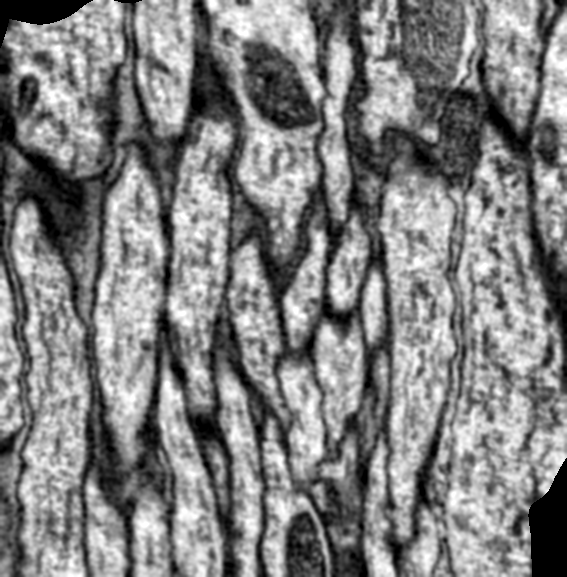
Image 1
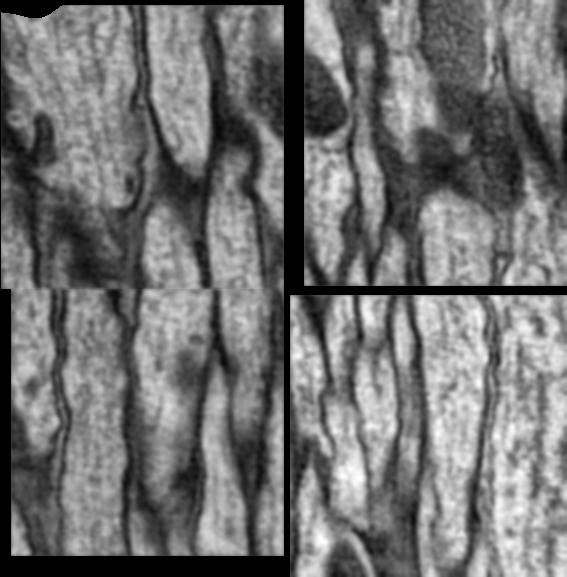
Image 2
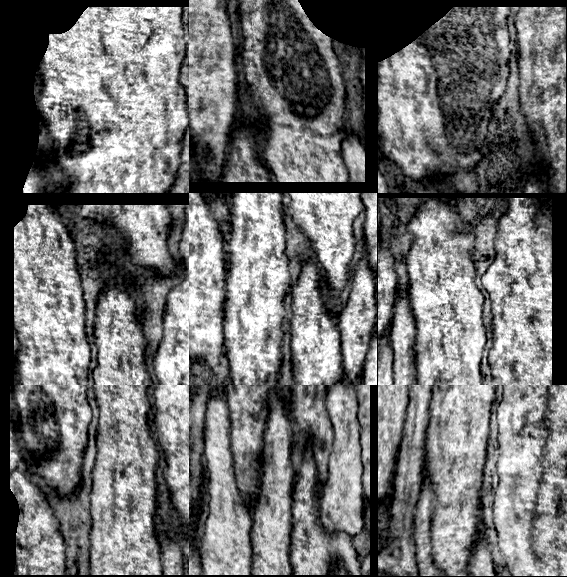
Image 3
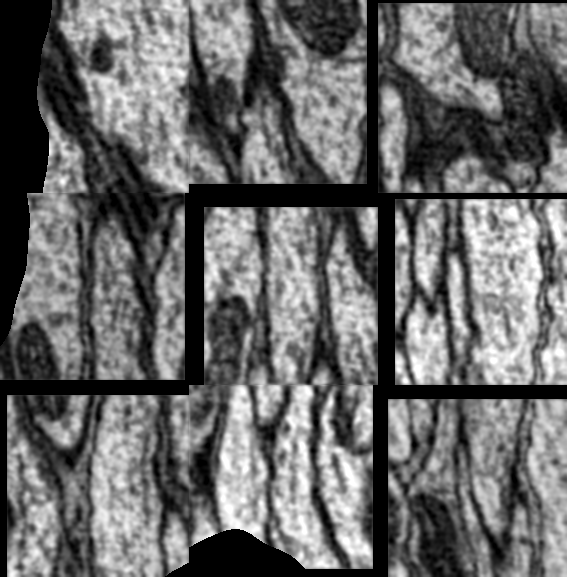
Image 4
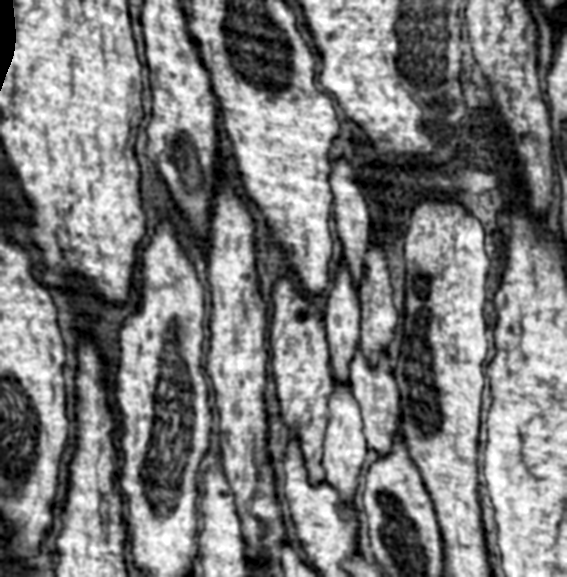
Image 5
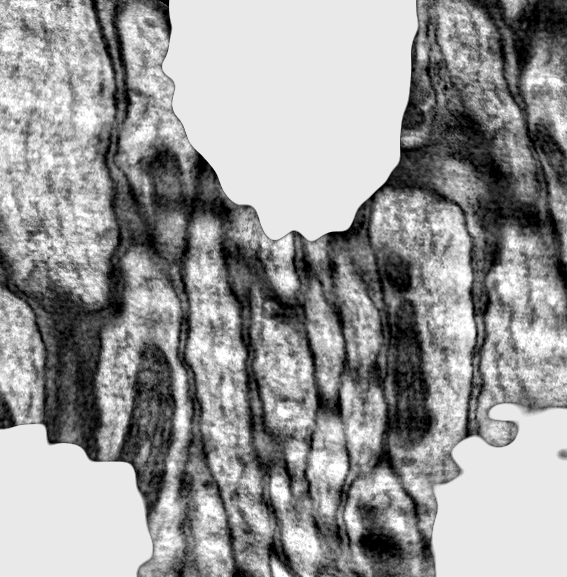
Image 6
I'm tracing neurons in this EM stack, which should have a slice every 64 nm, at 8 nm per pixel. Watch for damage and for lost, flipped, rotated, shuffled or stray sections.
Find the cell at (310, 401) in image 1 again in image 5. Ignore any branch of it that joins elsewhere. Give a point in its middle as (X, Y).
(345, 446)

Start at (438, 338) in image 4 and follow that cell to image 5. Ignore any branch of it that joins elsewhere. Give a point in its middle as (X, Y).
(374, 389)

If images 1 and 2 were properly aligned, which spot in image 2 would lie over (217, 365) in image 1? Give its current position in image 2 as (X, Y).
(271, 363)

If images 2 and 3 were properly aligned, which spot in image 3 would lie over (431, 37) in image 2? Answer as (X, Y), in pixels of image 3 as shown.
(438, 36)

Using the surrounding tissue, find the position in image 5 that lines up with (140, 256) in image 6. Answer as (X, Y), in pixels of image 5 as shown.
(166, 248)

